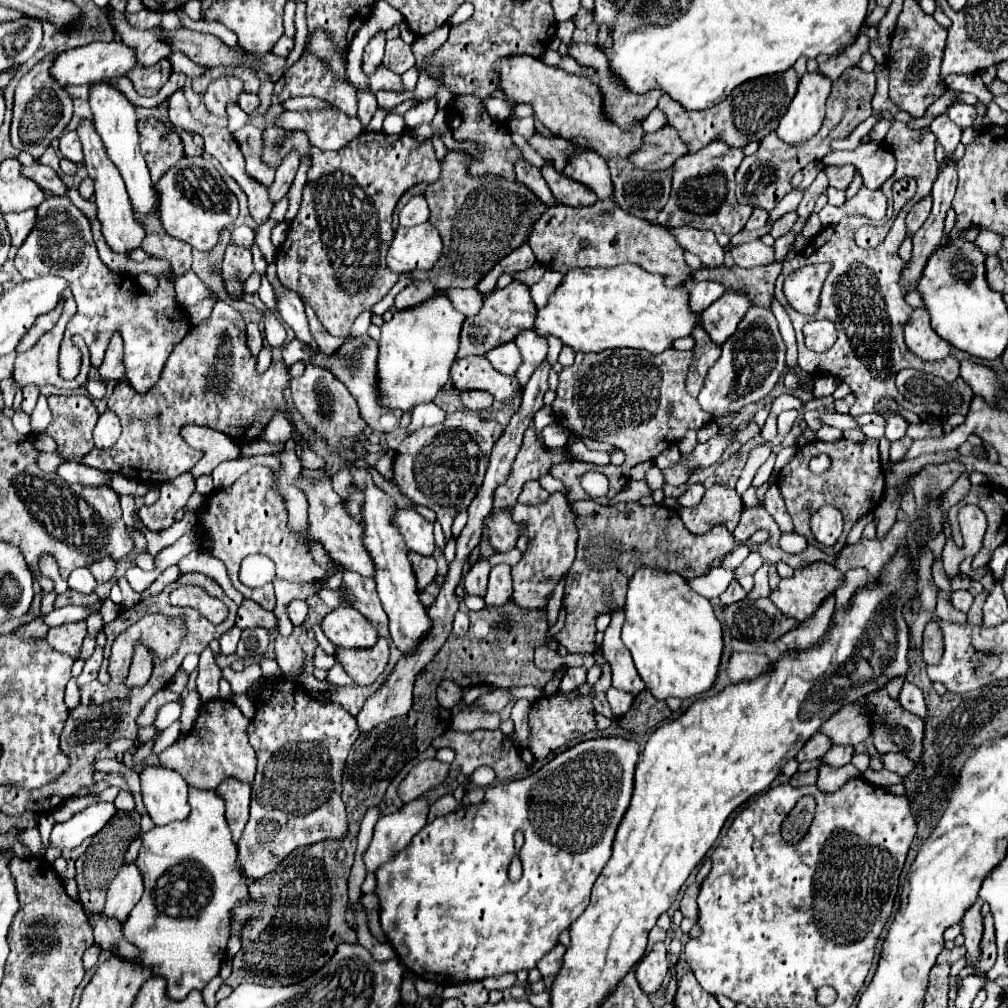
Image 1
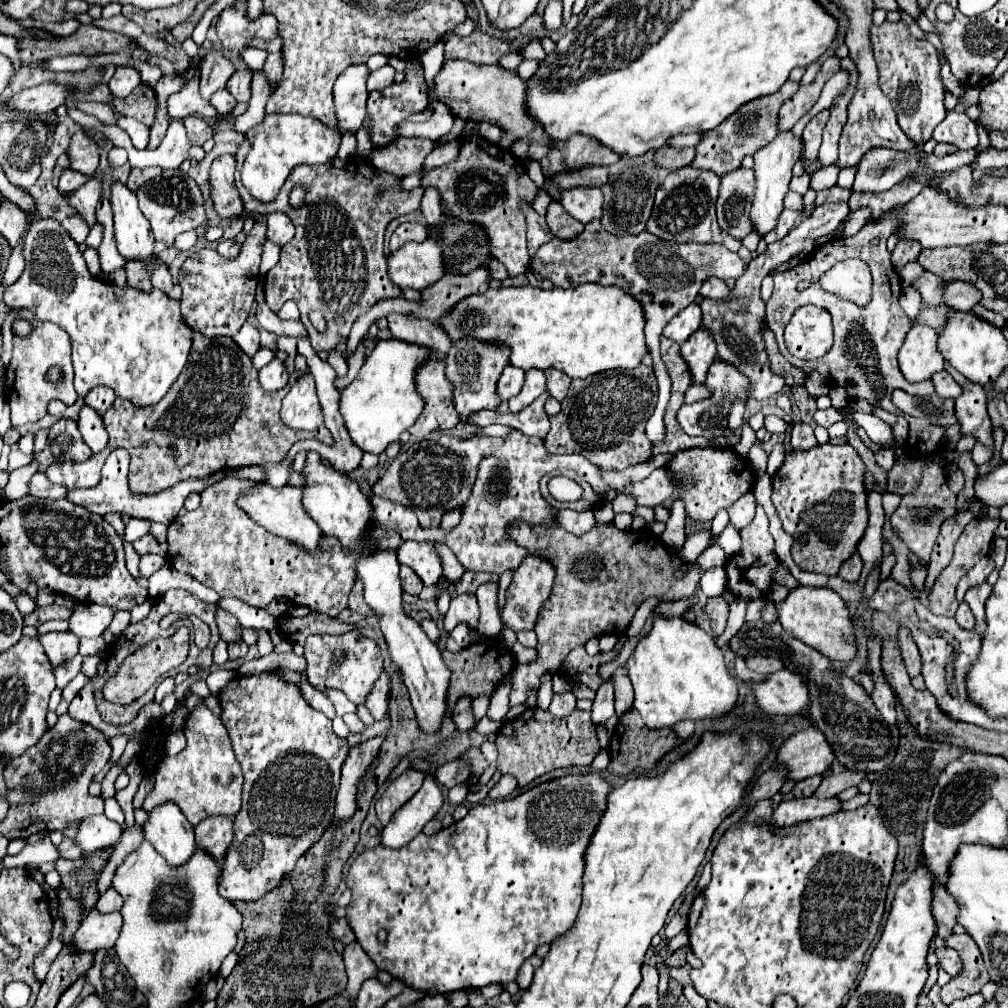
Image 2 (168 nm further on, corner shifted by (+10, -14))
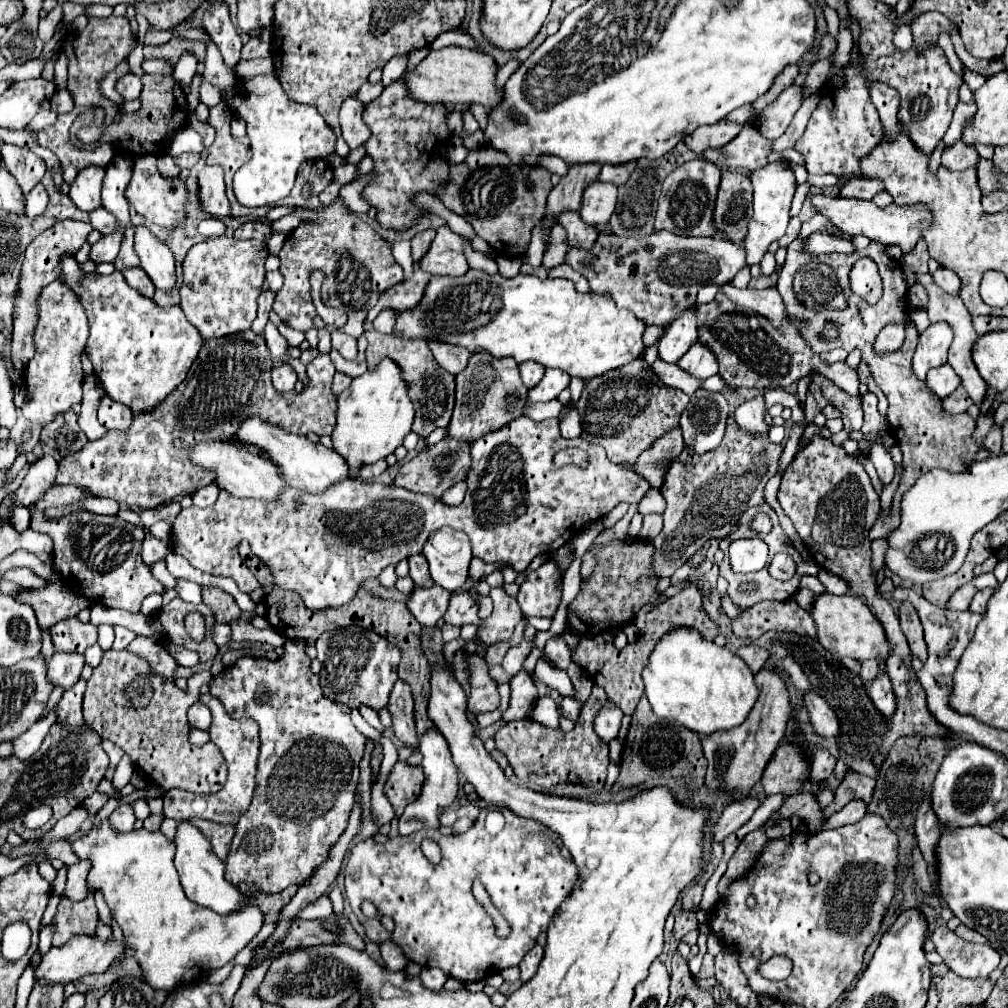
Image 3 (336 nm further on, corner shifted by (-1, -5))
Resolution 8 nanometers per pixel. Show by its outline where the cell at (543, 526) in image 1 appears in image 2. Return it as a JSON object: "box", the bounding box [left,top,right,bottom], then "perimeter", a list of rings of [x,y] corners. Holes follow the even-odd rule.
{"box":[502,554,554,630],"perimeter":[[[532,554],[520,564],[506,590],[506,606],[502,620],[512,630],[534,630],[538,610],[550,594],[554,584],[554,568],[548,560]]]}

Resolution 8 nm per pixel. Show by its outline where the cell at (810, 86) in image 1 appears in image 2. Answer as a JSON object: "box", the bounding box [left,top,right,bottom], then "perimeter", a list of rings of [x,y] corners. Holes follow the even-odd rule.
{"box":[750,130,802,236],"perimeter":[[[790,130],[780,132],[776,140],[762,150],[754,154],[754,176],[756,176],[756,190],[752,196],[752,210],[750,210],[750,220],[752,220],[752,230],[758,232],[760,236],[766,236],[772,232],[778,224],[778,218],[784,210],[784,196],[788,192],[788,184],[792,178],[792,166],[800,160],[800,150],[802,142],[796,138]]]}

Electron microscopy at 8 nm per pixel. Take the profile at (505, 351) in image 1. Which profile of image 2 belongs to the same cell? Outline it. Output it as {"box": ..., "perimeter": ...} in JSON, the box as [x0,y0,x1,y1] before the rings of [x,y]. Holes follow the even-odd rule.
{"box":[498,364,524,402],"perimeter":[[[508,364],[504,368],[504,372],[502,372],[502,376],[500,376],[500,382],[498,382],[498,394],[500,394],[500,398],[506,402],[508,398],[516,396],[520,392],[522,384],[524,384],[524,370]]]}

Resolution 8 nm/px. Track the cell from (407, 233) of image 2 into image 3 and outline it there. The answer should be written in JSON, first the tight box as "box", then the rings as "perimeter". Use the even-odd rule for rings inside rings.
{"box":[411,227,435,263],"perimeter":[[[429,227],[425,231],[419,231],[417,235],[413,235],[411,239],[411,255],[413,255],[413,261],[417,263],[421,257],[423,257],[423,251],[427,251],[431,239],[435,237],[435,229]]]}

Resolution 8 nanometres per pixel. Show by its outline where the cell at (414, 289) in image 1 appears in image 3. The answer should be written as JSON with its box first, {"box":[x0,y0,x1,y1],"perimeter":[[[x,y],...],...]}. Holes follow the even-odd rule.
{"box":[429,341,469,375],"perimeter":[[[429,341],[429,349],[433,351],[437,363],[445,371],[449,371],[451,375],[457,375],[467,365],[469,351],[465,347],[451,345],[451,343],[443,343],[443,341]]]}

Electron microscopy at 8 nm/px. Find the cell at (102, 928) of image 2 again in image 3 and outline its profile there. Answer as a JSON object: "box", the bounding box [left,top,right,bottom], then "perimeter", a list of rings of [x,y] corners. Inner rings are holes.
{"box":[35,935,125,983],"perimeter":[[[75,935],[65,945],[53,947],[49,953],[45,953],[35,975],[41,981],[51,981],[51,983],[75,981],[87,973],[103,973],[115,957],[123,955],[123,951],[125,951],[125,945],[119,939],[111,937],[107,941],[101,941],[97,939],[97,935]]]}

